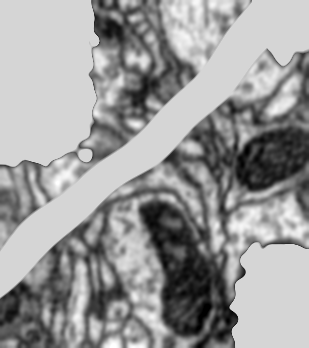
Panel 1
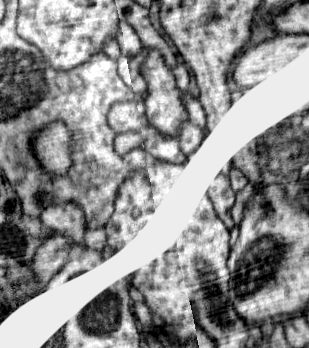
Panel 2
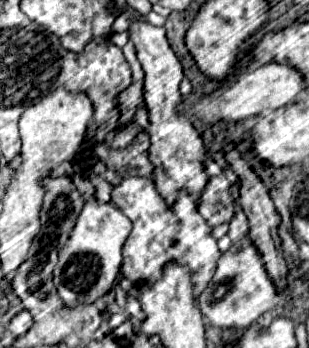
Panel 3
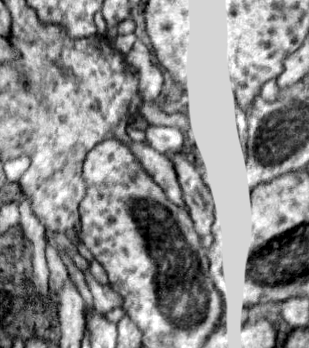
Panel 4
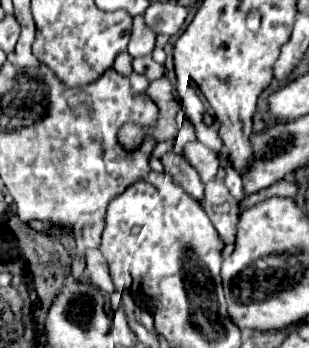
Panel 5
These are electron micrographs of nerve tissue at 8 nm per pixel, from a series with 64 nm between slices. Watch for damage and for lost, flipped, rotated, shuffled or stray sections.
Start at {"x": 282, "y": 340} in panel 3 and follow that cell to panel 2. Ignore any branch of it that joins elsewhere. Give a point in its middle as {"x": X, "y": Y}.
{"x": 298, "y": 332}

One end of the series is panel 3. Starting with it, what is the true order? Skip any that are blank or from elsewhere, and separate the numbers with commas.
3, 2, 5, 4, 1

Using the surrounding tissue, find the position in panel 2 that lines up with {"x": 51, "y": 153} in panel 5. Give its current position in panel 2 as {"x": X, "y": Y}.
{"x": 45, "y": 135}

